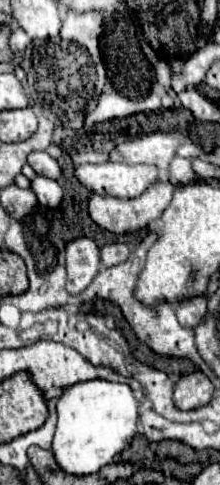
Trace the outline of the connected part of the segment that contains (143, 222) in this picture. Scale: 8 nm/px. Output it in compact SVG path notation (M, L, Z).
M157 182L157 184L151 184L141 196L129 198L129 200L93 194L91 200L89 200L89 214L91 214L93 222L97 222L101 228L105 228L105 230L109 230L113 234L125 234L125 232L143 230L143 228L149 226L151 220L157 220L163 214L163 210L171 202L173 190L175 190L173 184L169 184L169 182Z

